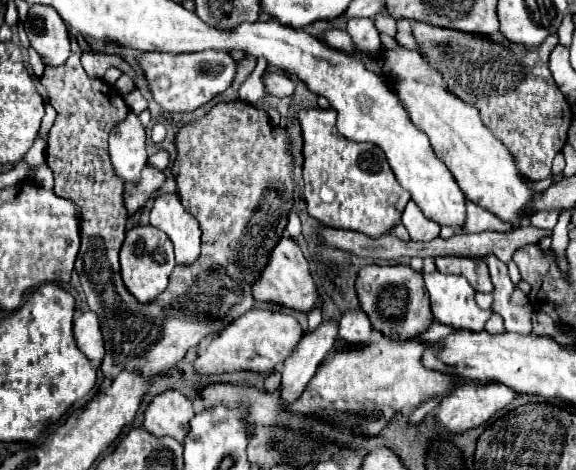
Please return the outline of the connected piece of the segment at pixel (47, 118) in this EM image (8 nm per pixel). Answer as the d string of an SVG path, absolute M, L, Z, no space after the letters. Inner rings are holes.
M50 101L46 103L46 115L44 115L44 121L42 121L42 127L40 127L40 135L48 135L48 129L52 127L54 123L54 117L56 117L56 109L50 105Z

